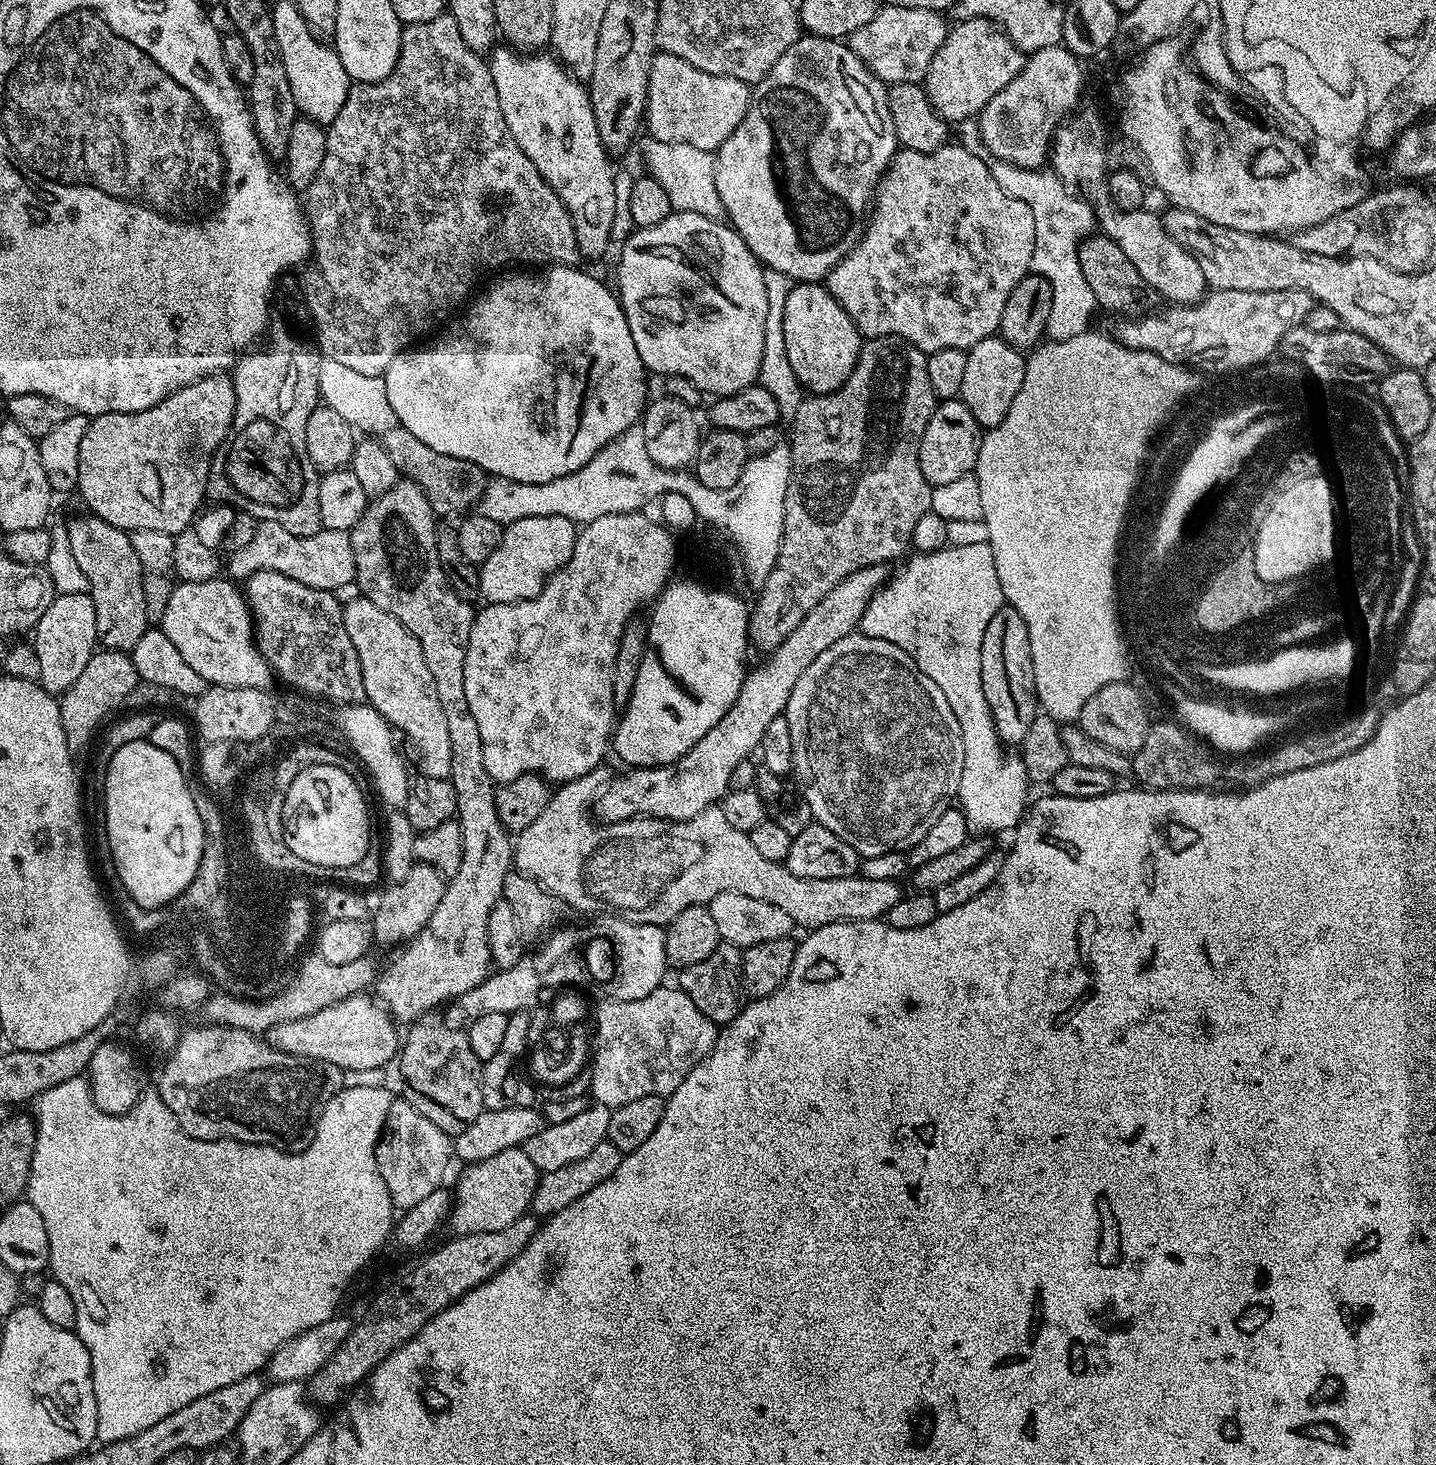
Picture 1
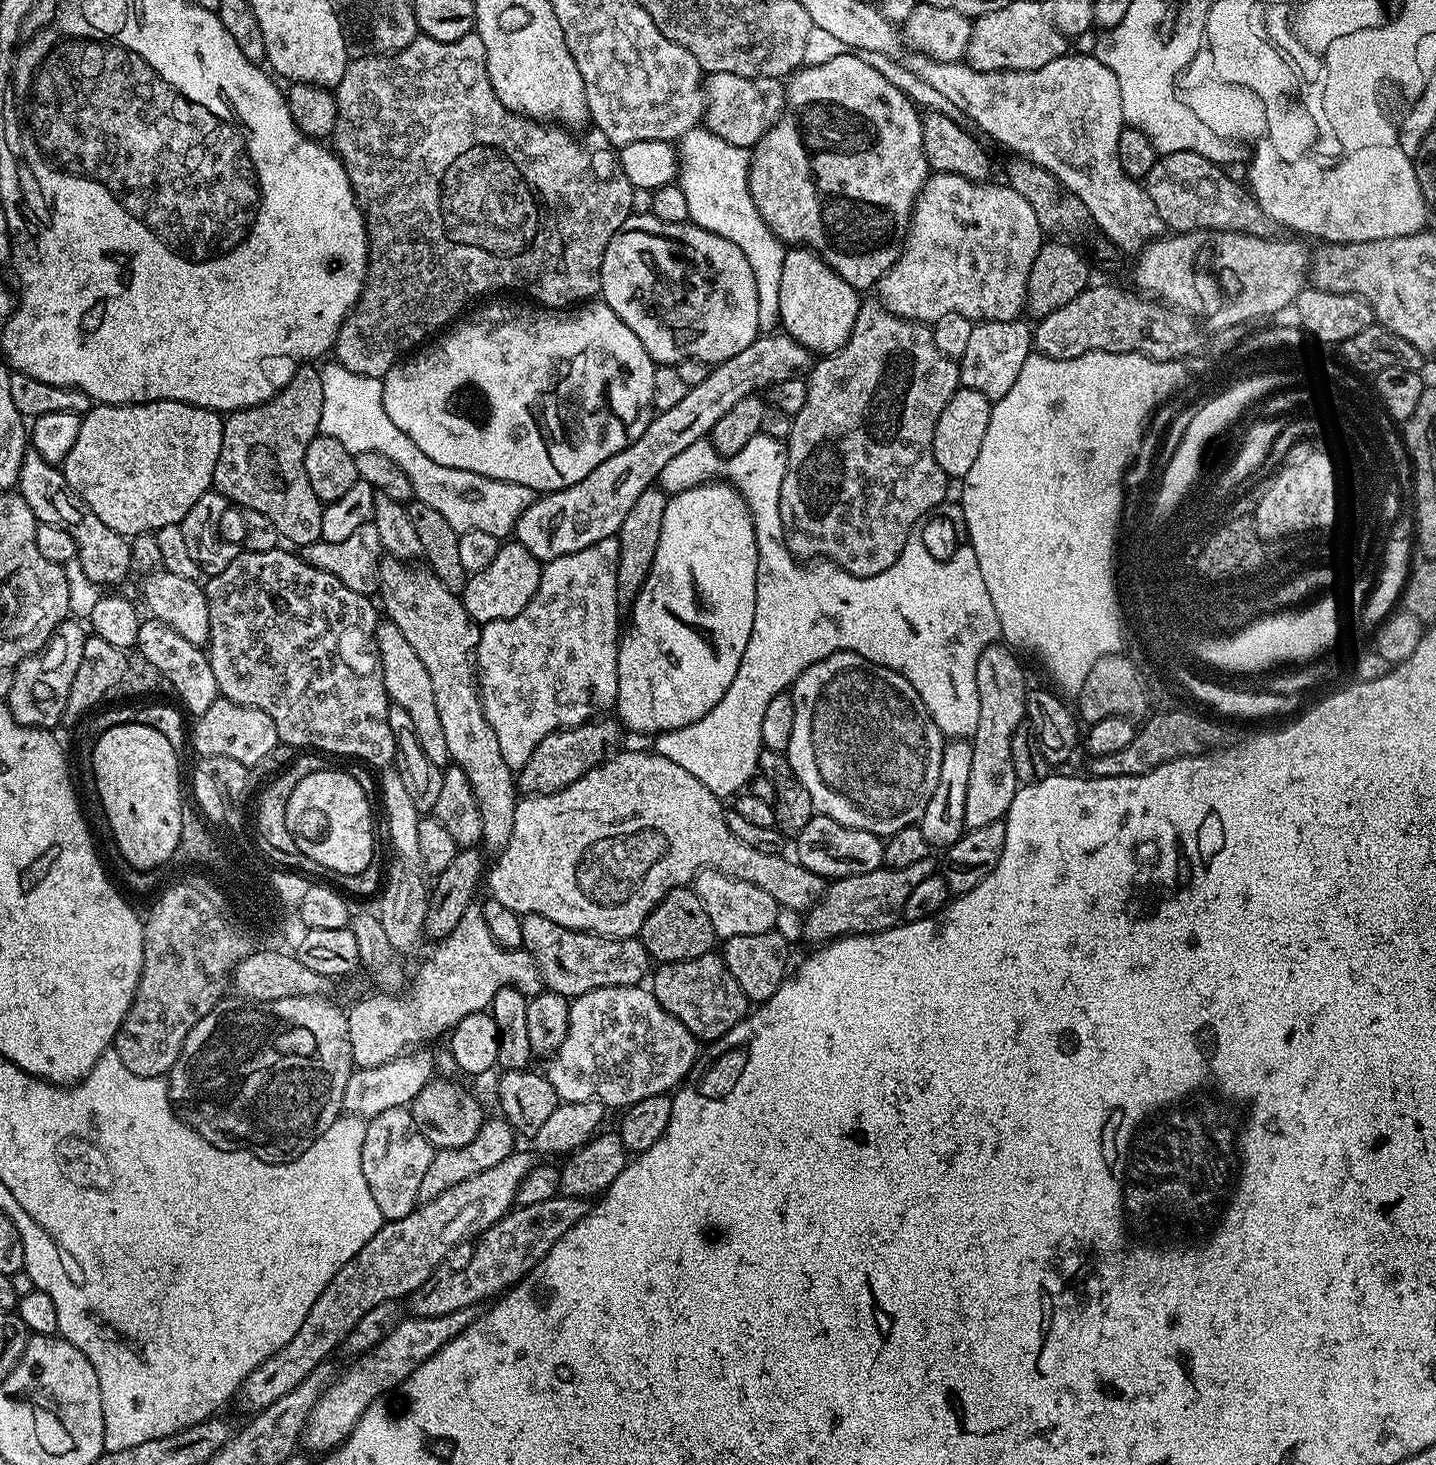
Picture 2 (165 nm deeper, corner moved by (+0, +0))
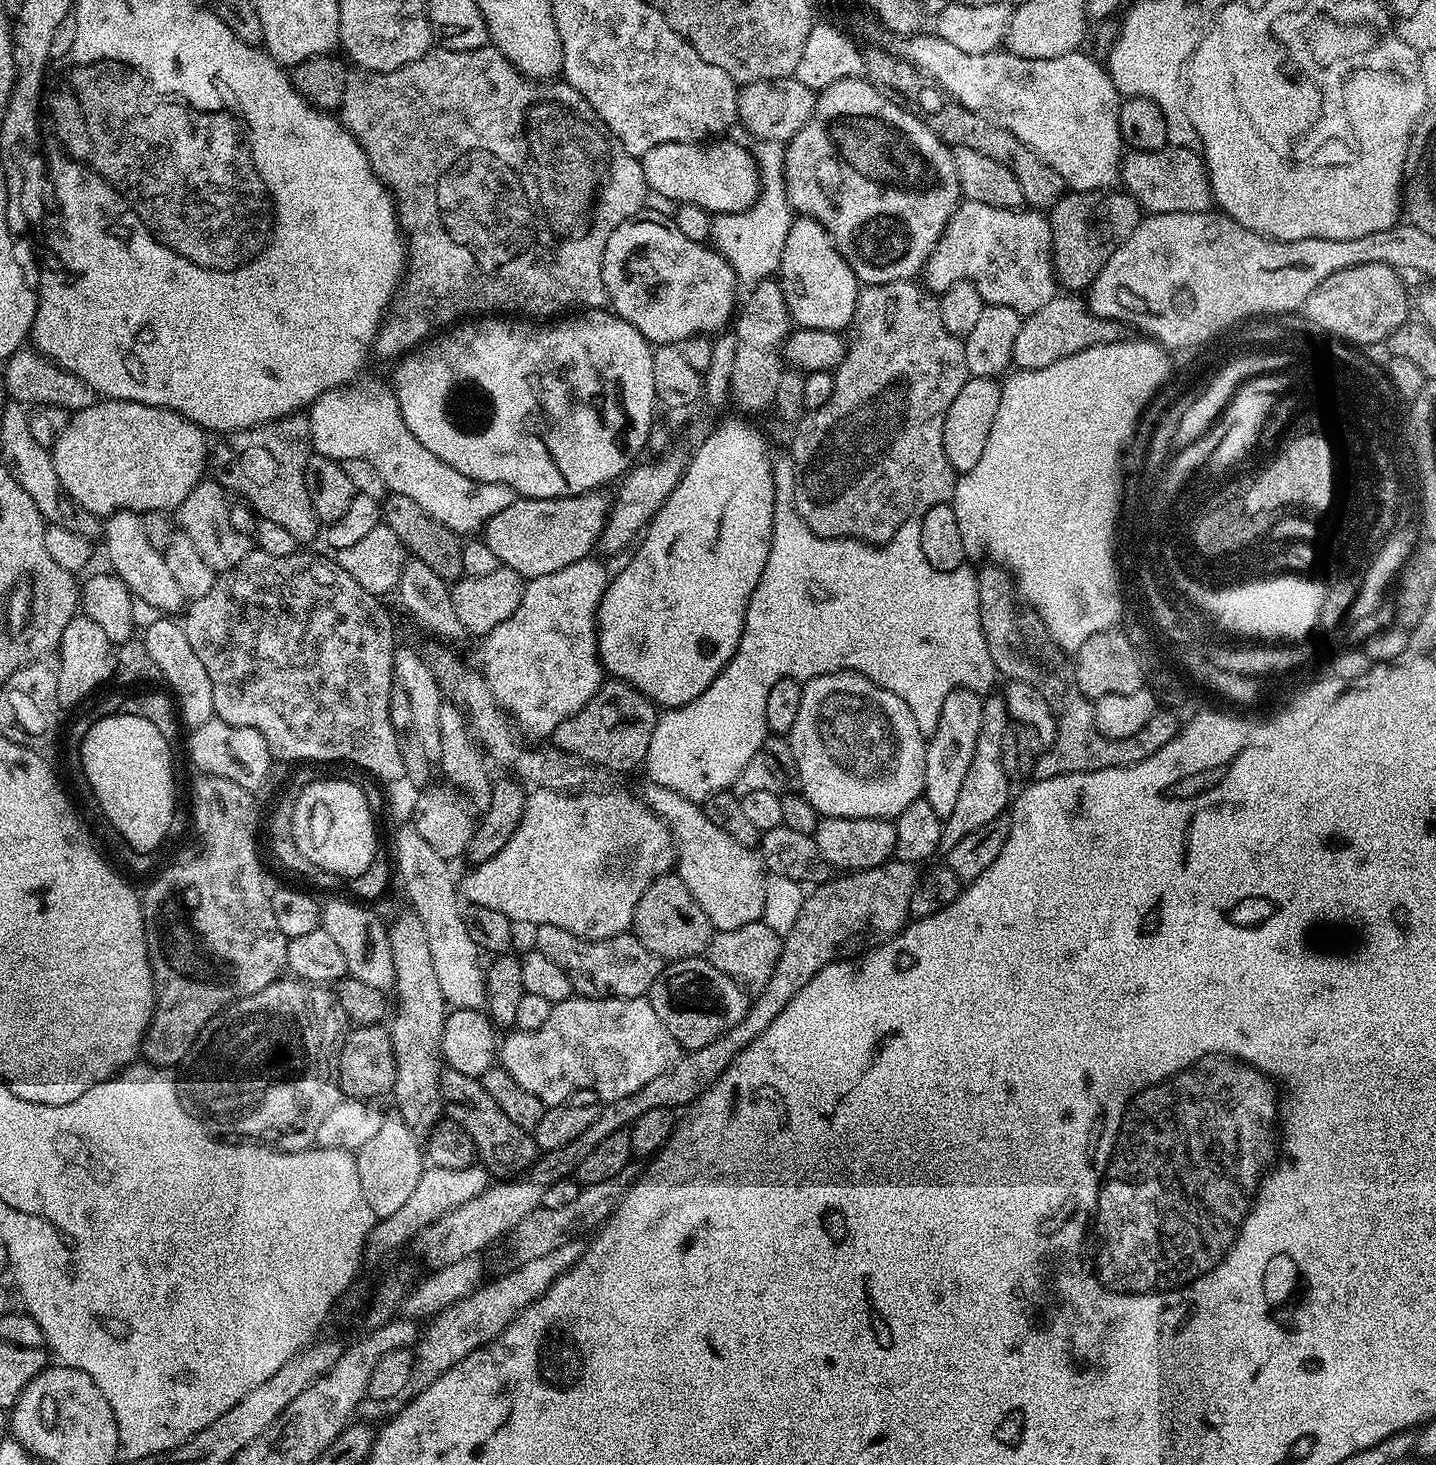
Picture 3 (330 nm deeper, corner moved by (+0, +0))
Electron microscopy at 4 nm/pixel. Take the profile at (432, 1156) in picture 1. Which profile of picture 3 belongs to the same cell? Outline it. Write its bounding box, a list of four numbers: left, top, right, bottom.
[355,1119,422,1218]

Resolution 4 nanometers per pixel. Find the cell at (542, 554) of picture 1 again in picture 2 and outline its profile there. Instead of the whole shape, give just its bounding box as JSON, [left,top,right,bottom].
[462,542,542,626]

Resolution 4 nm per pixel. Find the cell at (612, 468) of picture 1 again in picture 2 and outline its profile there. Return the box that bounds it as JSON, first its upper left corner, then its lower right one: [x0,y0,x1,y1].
[320,362,534,538]

